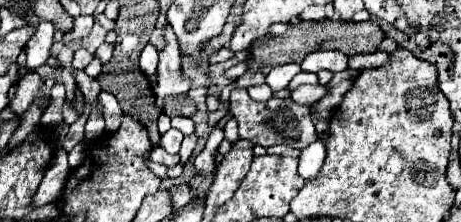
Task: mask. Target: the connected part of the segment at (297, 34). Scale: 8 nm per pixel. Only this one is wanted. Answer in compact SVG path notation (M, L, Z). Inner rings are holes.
M299 21L299 23L289 23L289 29L287 29L285 35L263 37L263 39L253 43L249 69L251 71L261 71L263 75L267 75L277 65L299 63L309 53L323 51L323 49L337 49L345 55L367 55L367 53L375 53L383 39L385 39L385 33L375 23L343 23L343 21L323 21L323 23Z

